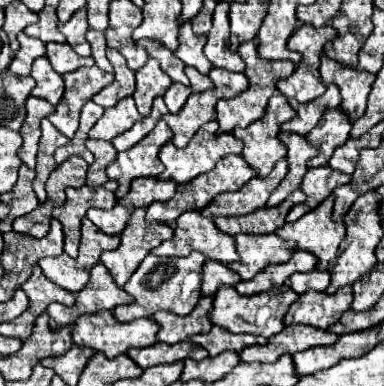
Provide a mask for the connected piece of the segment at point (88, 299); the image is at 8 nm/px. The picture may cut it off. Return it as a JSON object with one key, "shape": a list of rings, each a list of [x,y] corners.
{"shape":[[[99,262],[91,270],[89,282],[77,294],[77,300],[71,308],[77,308],[79,316],[83,316],[83,314],[95,314],[99,310],[113,310],[119,304],[131,304],[131,296],[123,288],[115,286],[107,268]]]}

